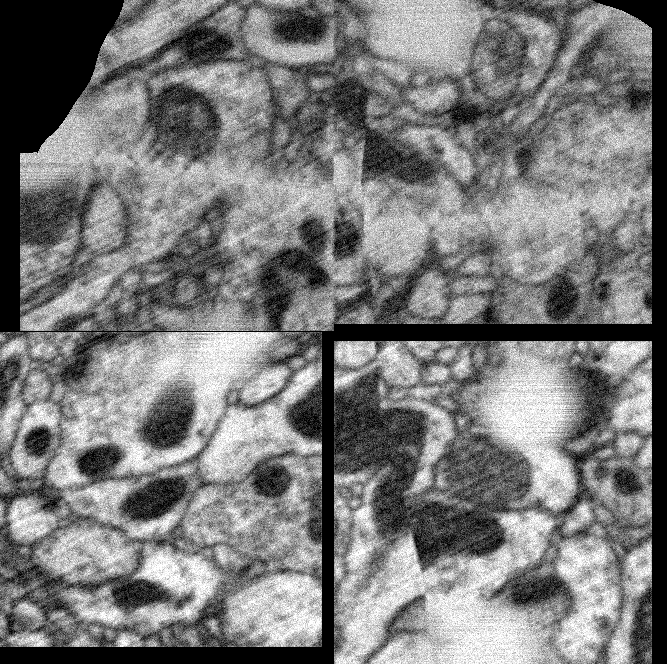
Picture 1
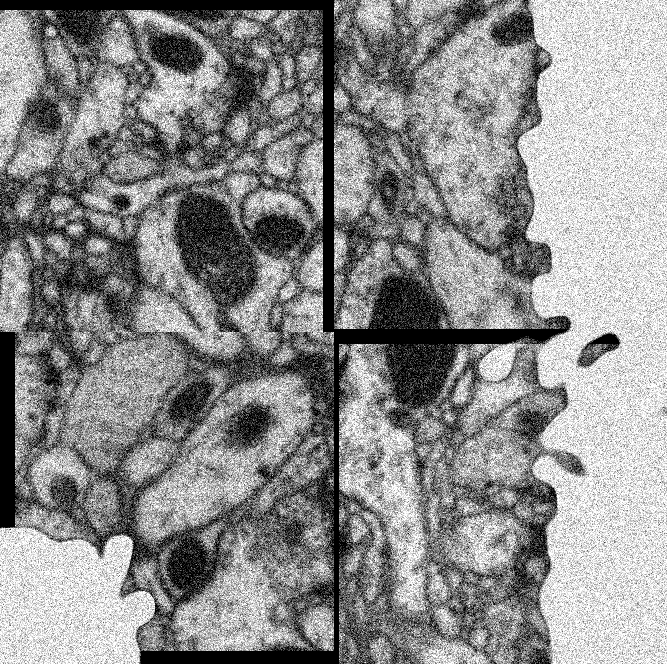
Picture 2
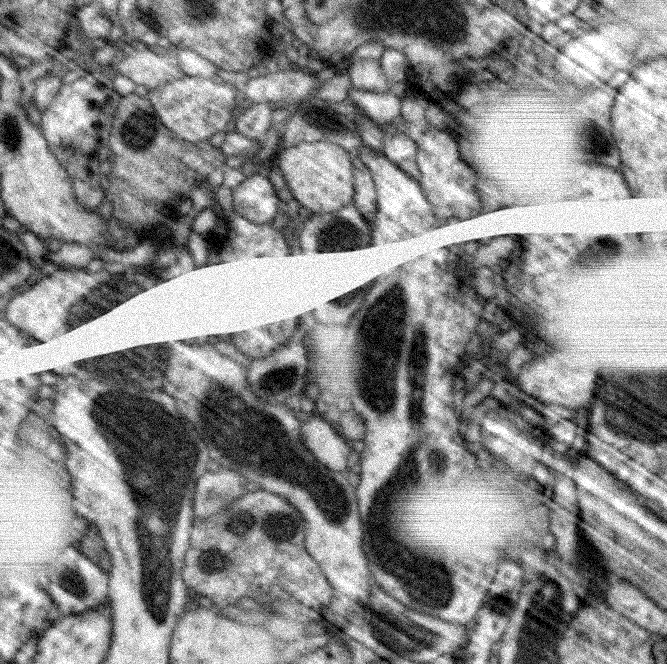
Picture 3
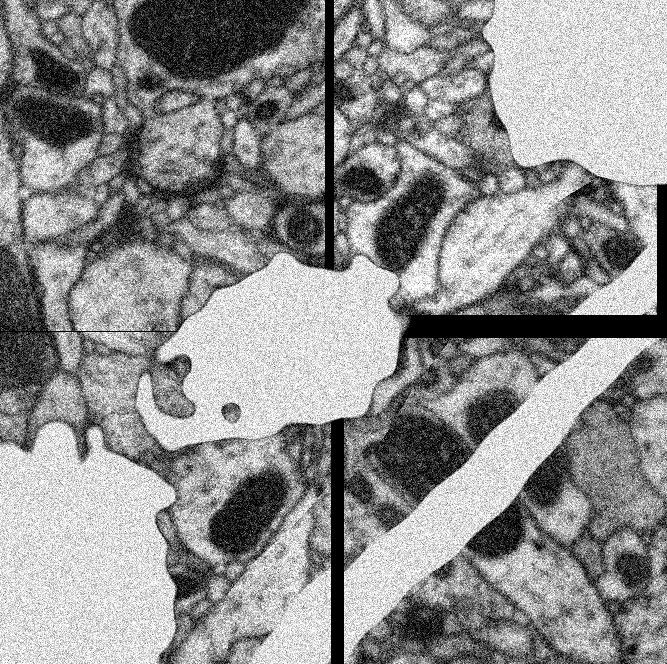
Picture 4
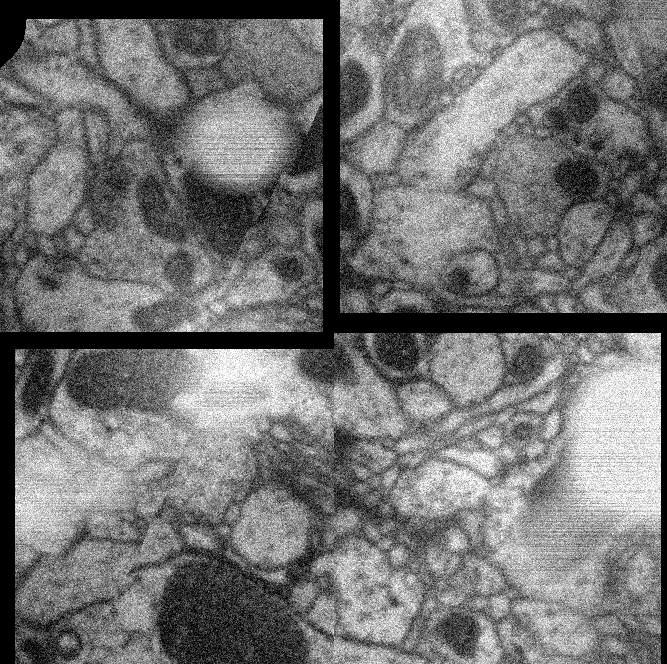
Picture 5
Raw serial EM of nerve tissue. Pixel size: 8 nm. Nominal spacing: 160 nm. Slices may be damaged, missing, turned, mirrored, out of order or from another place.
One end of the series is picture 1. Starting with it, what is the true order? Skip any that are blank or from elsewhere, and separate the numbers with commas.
1, 3, 5, 4, 2

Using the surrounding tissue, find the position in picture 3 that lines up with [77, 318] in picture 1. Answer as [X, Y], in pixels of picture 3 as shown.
[556, 474]

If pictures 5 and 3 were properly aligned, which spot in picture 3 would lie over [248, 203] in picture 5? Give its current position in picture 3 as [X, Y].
[204, 472]

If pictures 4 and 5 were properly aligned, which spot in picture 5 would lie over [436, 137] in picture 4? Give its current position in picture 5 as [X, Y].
[525, 232]

